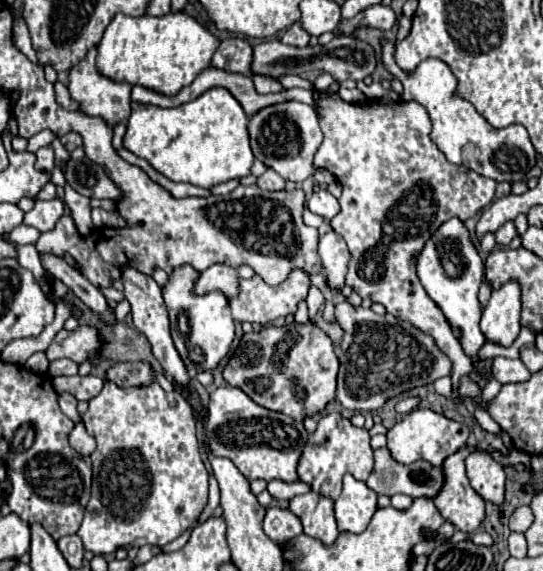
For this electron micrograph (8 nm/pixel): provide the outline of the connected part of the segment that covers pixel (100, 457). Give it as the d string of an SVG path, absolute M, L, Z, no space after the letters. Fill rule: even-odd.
M106 381L100 395L90 399L88 411L82 415L86 431L96 439L92 457L92 497L78 529L84 549L94 555L116 553L128 545L158 545L164 547L192 527L208 499L208 471L200 457L200 441L196 435L196 421L190 403L178 393L164 393L154 383L146 389L120 389Z

